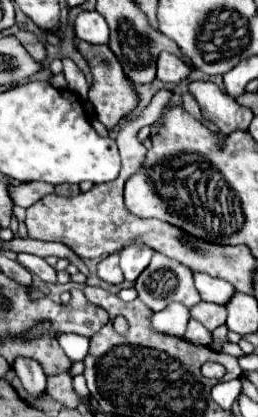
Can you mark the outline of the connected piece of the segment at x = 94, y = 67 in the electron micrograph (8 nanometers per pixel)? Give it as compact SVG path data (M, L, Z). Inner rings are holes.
M75 40L75 48L83 54L83 58L87 60L91 74L93 74L93 86L89 90L89 102L93 104L99 122L103 122L107 128L113 128L127 112L131 112L137 106L139 98L133 90L133 84L129 84L129 80L125 80L125 76L121 72L121 64L113 56L113 52L107 44L89 44L83 40Z

